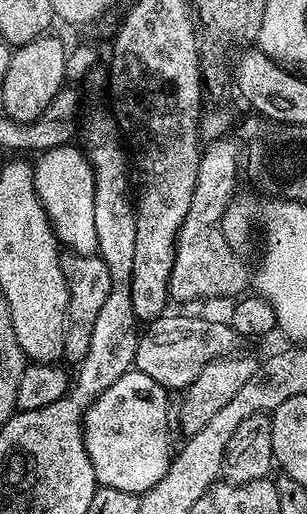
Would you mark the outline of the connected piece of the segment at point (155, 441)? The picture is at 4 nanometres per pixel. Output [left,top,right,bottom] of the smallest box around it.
[82,394,172,496]

